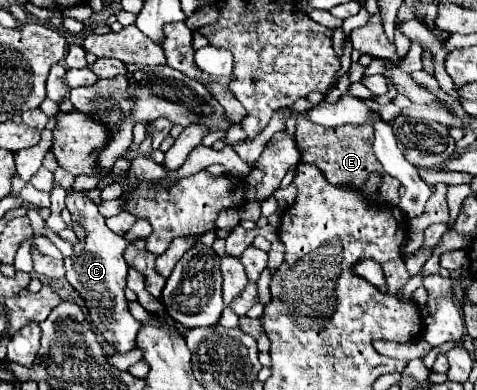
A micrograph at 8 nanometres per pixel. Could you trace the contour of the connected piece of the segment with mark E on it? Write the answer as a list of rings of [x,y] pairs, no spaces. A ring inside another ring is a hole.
[[[298,118],[296,122],[296,144],[300,146],[302,152],[302,160],[308,164],[314,164],[320,168],[320,172],[326,176],[326,180],[334,186],[338,184],[346,184],[352,186],[354,190],[362,190],[364,184],[368,182],[370,174],[378,172],[382,174],[382,182],[378,186],[378,192],[384,196],[384,200],[392,206],[398,204],[400,196],[398,196],[398,180],[394,180],[392,176],[386,176],[382,172],[382,164],[378,164],[374,152],[372,152],[372,126],[370,124],[362,124],[362,126],[340,126],[340,128],[322,128],[306,118]],[[308,130],[320,130],[320,140],[316,134],[308,132]]]

